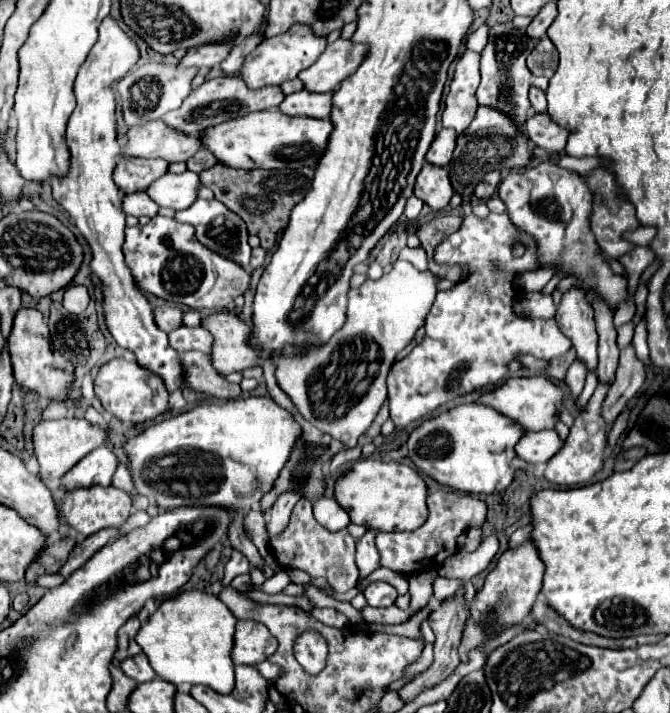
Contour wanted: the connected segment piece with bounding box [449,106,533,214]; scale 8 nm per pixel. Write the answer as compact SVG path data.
M479 106L471 126L465 130L465 134L457 136L457 148L453 152L449 178L457 192L463 194L463 210L465 214L471 214L469 198L473 194L473 188L483 180L483 176L491 170L513 170L513 168L525 168L533 162L533 146L521 130L521 126L499 108L491 106Z

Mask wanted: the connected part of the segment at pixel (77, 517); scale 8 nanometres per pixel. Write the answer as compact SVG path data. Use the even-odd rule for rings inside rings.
M97 486L97 488L77 488L77 490L63 494L61 516L65 518L65 522L71 528L75 528L81 536L87 538L101 528L121 526L129 518L131 506L133 506L133 502L131 502L129 494L125 494L119 488L113 488L113 486L109 486L109 488L101 488L101 486Z

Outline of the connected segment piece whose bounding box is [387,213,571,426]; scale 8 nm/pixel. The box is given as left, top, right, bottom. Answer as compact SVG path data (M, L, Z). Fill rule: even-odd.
M490 213L485 220L479 220L477 216L467 216L461 224L461 228L451 234L443 244L435 250L435 260L441 264L465 264L469 266L471 274L463 282L455 284L447 292L439 292L435 298L435 304L431 306L431 312L425 320L425 338L421 344L417 344L409 356L405 356L401 362L393 364L387 386L389 386L389 410L391 420L397 426L407 426L413 420L419 420L427 416L437 406L471 392L475 388L485 388L487 384L499 382L507 374L507 364L517 354L533 354L535 358L551 360L555 356L565 354L571 348L571 340L561 334L555 320L525 320L513 312L513 278L525 270L537 270L537 256L533 256L533 240L529 236L521 236L509 224L507 213ZM513 240L525 240L529 252L525 252L525 258L515 258L511 252Z

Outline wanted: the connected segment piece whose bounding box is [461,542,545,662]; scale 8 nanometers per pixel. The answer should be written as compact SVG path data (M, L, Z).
M525 542L525 544L521 544L513 550L507 550L499 556L497 566L485 578L485 584L479 590L479 594L475 596L475 602L471 606L471 616L465 624L465 634L463 634L463 640L461 640L461 660L463 662L467 660L467 652L487 638L481 632L481 624L489 622L489 620L485 620L489 610L497 612L497 624L507 624L507 626L519 624L531 614L533 602L537 600L541 586L543 586L543 572L545 572L545 564L539 558L537 546L533 542Z

